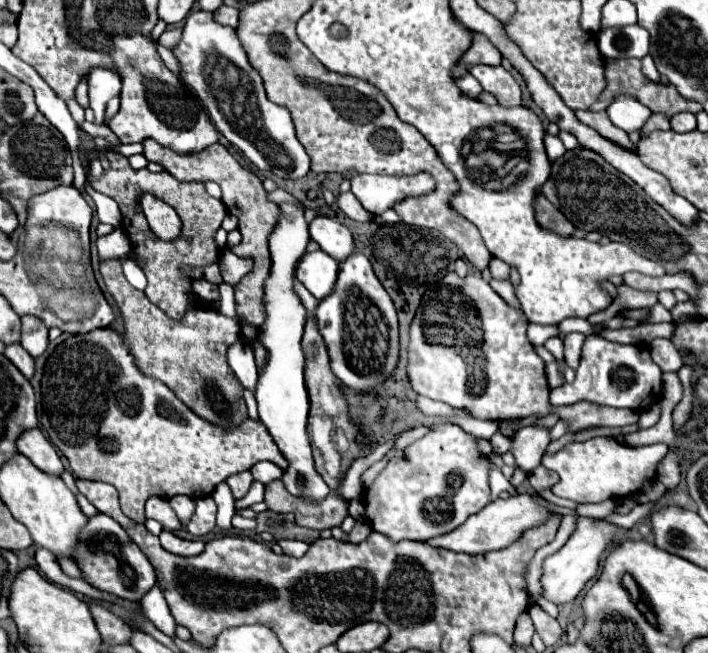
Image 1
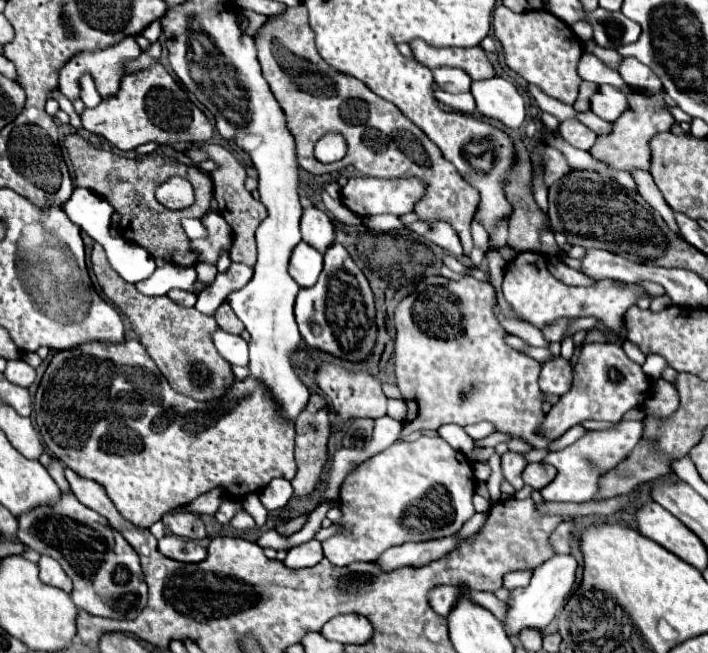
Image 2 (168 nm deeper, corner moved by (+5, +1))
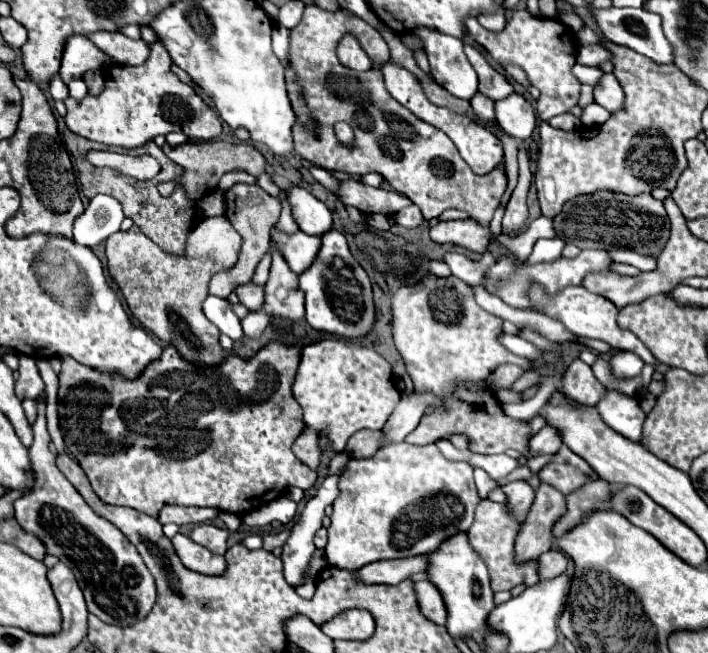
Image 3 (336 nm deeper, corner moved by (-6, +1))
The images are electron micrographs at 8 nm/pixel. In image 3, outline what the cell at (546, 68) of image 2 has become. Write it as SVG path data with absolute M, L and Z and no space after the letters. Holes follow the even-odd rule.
M516 10L502 32L482 28L476 18L466 20L466 30L496 62L512 62L526 72L528 82L540 90L540 98L536 100L536 114L540 120L550 120L578 104L582 84L572 76L572 66L576 64L576 40L574 32L560 20L534 18L526 10Z

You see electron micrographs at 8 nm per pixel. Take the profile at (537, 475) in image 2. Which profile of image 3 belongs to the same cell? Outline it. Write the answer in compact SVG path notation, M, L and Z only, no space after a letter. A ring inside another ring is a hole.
M564 444L560 446L560 450L552 458L552 462L548 462L540 470L538 476L540 476L540 480L558 488L562 494L570 494L570 492L582 488L586 482L598 480L598 474L592 470L592 466Z

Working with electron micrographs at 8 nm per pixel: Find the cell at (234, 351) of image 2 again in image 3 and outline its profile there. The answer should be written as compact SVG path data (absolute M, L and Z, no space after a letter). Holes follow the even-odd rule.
M208 296L204 300L204 314L206 318L218 326L218 330L226 336L230 336L232 340L242 340L244 332L242 332L242 324L240 318L234 314L232 306L228 300L218 298L218 296Z

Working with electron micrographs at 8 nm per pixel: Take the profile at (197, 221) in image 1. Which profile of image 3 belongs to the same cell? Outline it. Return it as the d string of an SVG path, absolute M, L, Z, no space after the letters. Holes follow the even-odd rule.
M64 132L62 134L64 138L64 146L66 150L72 154L72 158L76 160L76 170L78 170L78 182L80 182L80 188L84 188L84 196L86 198L92 198L96 194L108 194L112 198L116 198L120 204L122 204L122 210L124 210L124 216L126 218L132 218L132 222L154 242L158 244L162 250L170 252L170 254L182 254L184 252L184 242L186 242L186 236L188 236L188 230L190 230L190 220L194 218L194 206L196 202L192 204L186 196L184 196L184 190L182 188L176 188L172 192L172 196L164 198L160 196L160 192L156 190L158 182L168 182L168 180L176 180L178 174L182 172L180 166L176 166L174 162L168 162L168 158L164 158L164 152L154 144L154 142L146 142L144 146L136 148L136 150L128 150L128 152L150 152L162 166L160 174L154 176L152 180L148 182L140 182L140 180L132 180L130 176L124 176L120 172L114 172L110 168L96 168L96 166L90 166L86 162L86 152L88 150L98 150L98 144L96 142L90 142L86 138L80 138L78 134L72 134L72 132Z

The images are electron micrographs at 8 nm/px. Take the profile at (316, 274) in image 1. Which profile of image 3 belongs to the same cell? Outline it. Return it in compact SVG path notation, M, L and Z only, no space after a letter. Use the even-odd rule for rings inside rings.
M270 230L274 246L284 254L284 260L288 262L288 268L296 274L304 272L316 258L316 252L320 248L318 236L308 236L304 232L296 234L280 234L280 230Z

